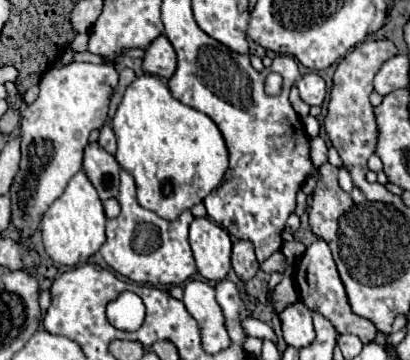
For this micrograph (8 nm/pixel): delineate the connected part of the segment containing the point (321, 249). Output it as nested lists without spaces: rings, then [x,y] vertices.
[[[323,239],[315,241],[313,245],[309,245],[307,251],[301,255],[301,259],[295,263],[295,285],[297,285],[297,291],[299,291],[299,299],[311,311],[317,311],[325,319],[329,319],[337,333],[357,335],[361,339],[361,343],[371,343],[375,339],[375,335],[377,335],[375,325],[371,321],[363,319],[363,317],[357,317],[351,311],[351,307],[347,303],[347,295],[345,295],[343,283],[341,283],[339,273],[335,269],[335,261],[331,257],[331,249],[329,249],[329,245]]]

